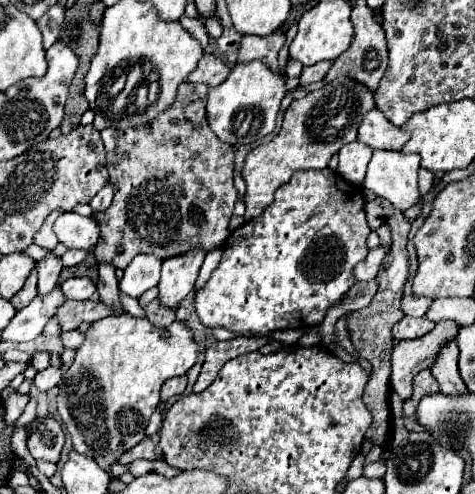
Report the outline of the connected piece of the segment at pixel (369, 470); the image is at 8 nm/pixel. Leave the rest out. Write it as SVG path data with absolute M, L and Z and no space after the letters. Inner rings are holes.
M377 460L377 462L369 464L369 466L363 470L363 476L367 476L367 478L383 478L383 474L385 474L385 464L383 464L383 460Z

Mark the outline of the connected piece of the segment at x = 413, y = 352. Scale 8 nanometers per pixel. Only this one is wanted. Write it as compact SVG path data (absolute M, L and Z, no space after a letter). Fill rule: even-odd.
M439 322L429 334L419 340L401 340L391 350L391 388L405 400L411 396L413 376L429 368L439 346L457 336L457 326L453 322Z

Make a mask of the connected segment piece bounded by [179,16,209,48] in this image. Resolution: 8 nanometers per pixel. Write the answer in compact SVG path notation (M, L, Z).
M183 18L183 20L179 20L181 22L181 26L201 44L201 48L207 48L207 44L209 44L209 36L207 36L207 32L205 32L205 26L203 26L203 22L201 20L191 20L191 18Z

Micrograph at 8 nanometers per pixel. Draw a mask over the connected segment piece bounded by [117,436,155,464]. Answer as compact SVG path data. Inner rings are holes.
M145 436L135 448L131 448L131 450L127 450L117 462L119 464L129 464L129 462L133 462L133 460L137 460L137 458L145 458L145 460L155 460L155 454L153 454L153 450L155 450L155 444L151 442L151 438L149 436Z

